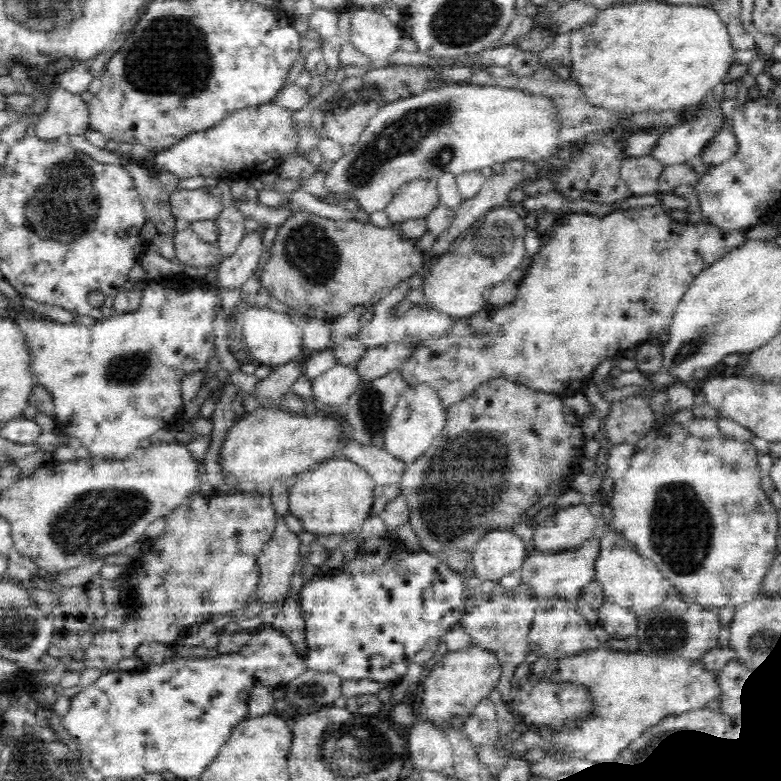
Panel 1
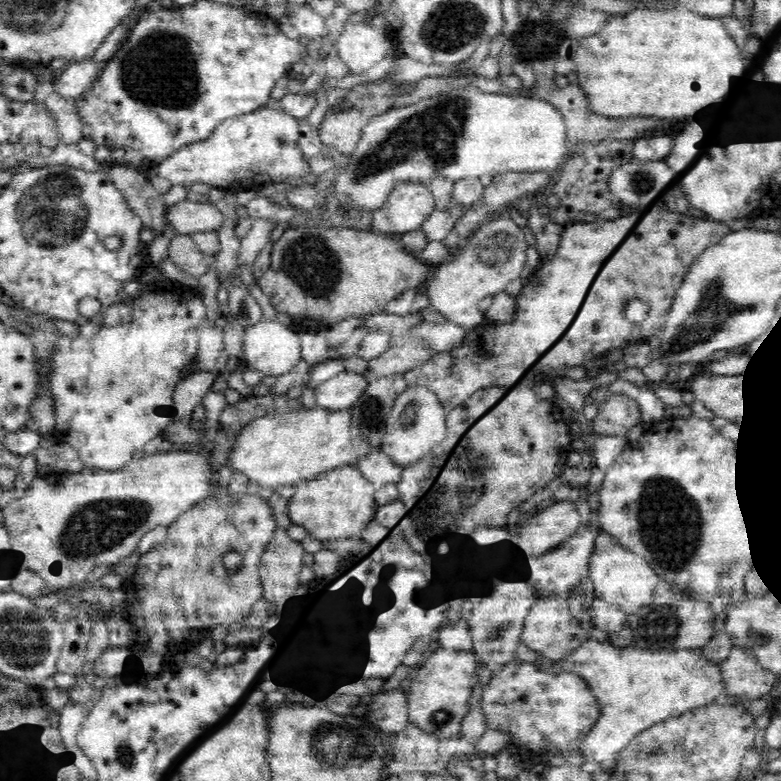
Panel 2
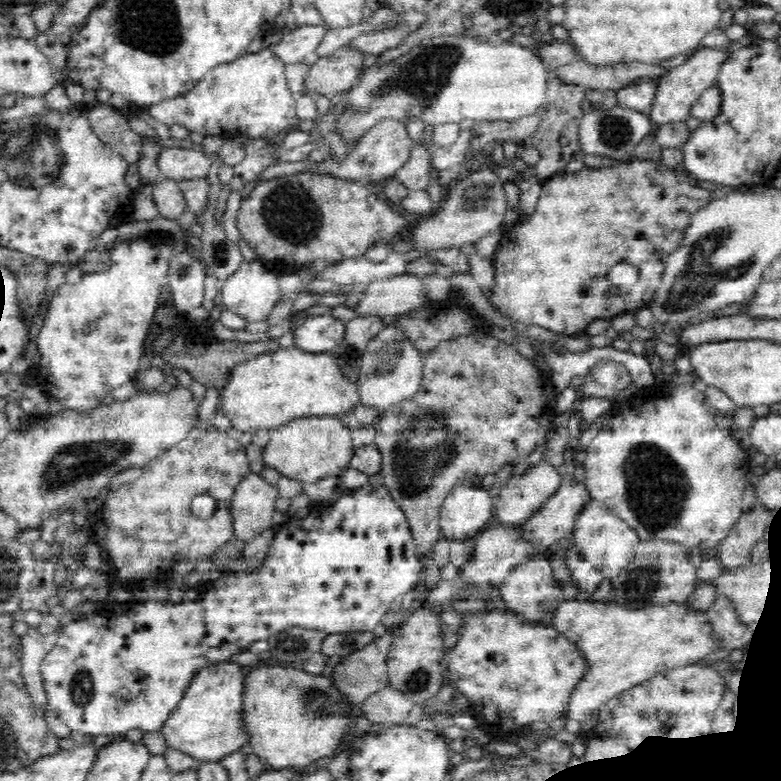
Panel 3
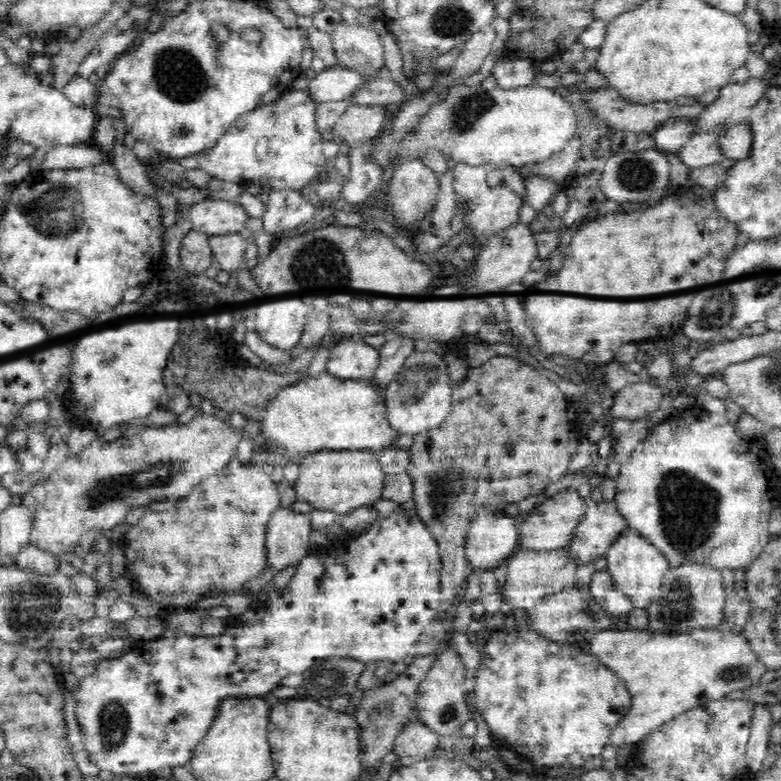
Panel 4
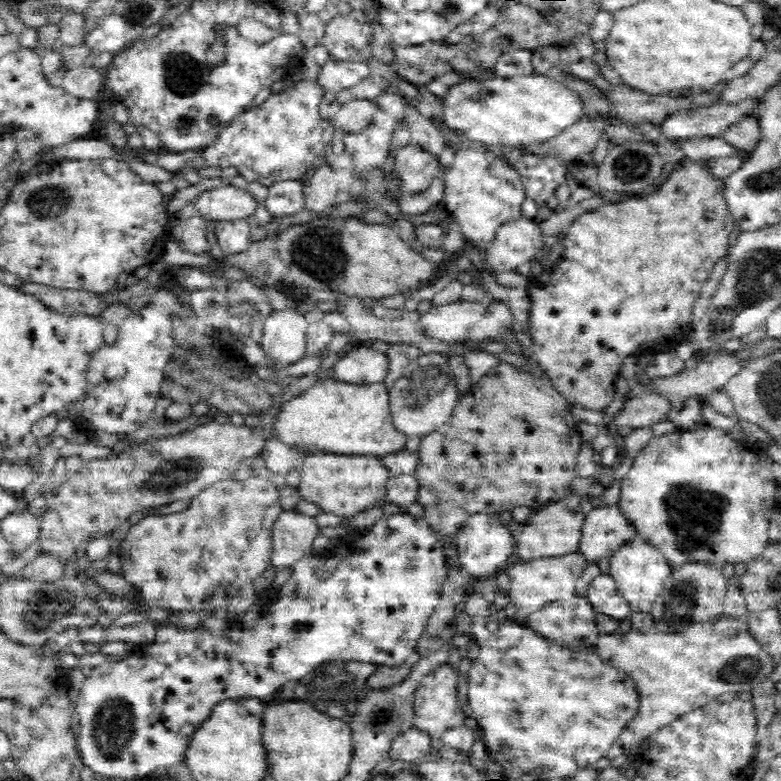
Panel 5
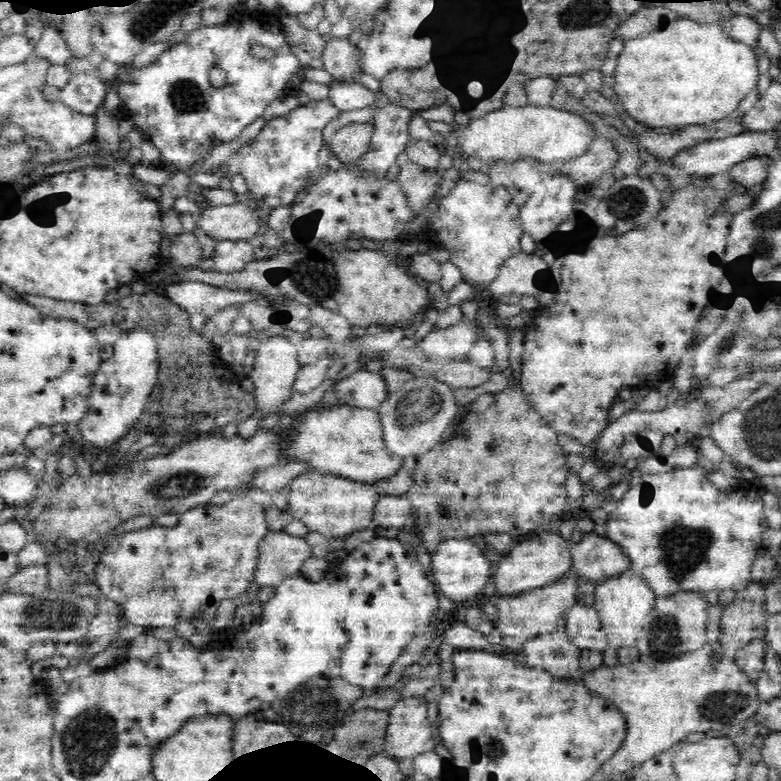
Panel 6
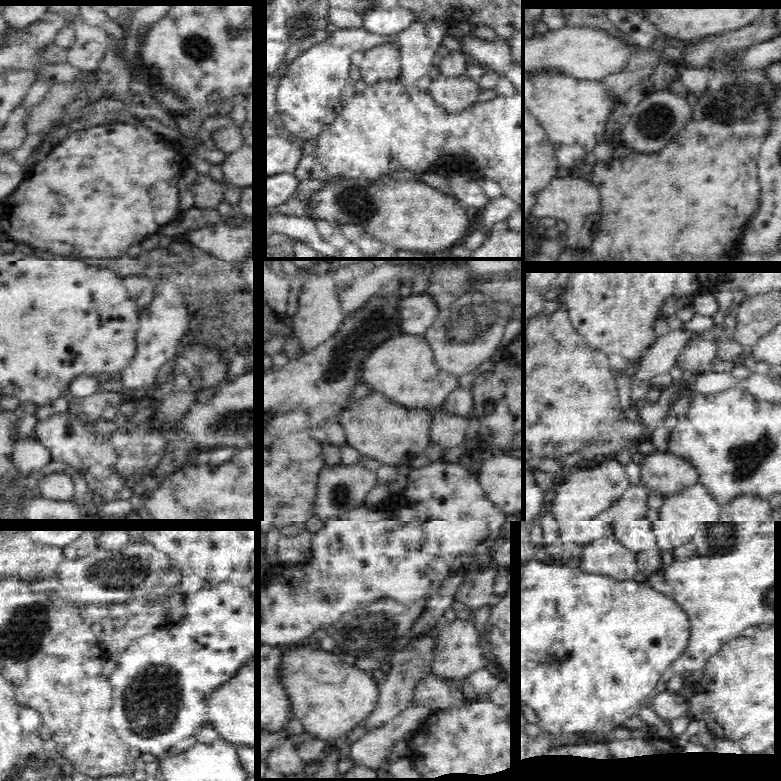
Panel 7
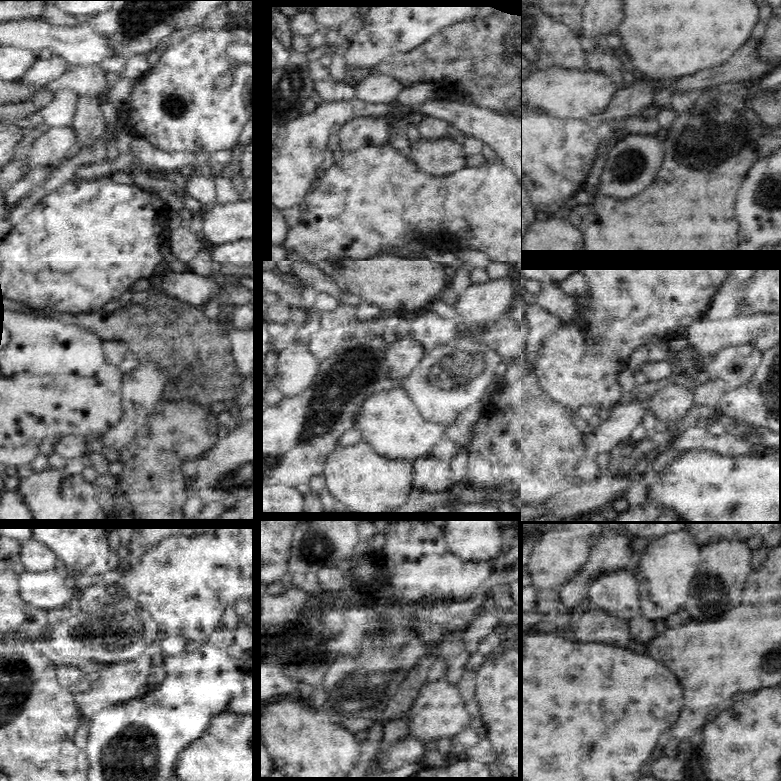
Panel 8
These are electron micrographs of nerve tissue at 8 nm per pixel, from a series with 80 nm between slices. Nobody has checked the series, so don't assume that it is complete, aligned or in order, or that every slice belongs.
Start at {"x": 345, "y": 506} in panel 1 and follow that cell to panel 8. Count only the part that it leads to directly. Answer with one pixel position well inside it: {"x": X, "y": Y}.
{"x": 365, "y": 481}

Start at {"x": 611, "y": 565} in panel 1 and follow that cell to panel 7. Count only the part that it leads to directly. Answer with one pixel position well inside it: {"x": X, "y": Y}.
{"x": 687, "y": 519}

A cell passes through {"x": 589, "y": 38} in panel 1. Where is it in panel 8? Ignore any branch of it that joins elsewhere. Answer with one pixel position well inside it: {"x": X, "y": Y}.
{"x": 679, "y": 23}

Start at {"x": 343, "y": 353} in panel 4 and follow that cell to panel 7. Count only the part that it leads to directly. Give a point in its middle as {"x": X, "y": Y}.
{"x": 418, "y": 311}

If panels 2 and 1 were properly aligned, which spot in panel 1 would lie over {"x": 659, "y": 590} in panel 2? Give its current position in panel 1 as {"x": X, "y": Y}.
{"x": 670, "y": 591}

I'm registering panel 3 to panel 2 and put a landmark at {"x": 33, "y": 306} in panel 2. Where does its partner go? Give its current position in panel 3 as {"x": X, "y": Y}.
{"x": 13, "y": 250}

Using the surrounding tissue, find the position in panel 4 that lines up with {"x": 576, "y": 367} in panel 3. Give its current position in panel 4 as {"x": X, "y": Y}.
{"x": 603, "y": 392}

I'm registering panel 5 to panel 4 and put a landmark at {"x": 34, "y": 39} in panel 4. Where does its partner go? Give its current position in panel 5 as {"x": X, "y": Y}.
{"x": 34, "y": 35}

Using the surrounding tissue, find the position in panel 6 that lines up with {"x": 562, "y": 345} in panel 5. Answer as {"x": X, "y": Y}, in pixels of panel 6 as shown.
{"x": 553, "y": 378}

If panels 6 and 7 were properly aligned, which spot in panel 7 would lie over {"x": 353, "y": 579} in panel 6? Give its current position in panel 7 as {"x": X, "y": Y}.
{"x": 412, "y": 507}

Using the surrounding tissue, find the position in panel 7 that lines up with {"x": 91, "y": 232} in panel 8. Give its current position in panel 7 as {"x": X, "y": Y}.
{"x": 113, "y": 174}

